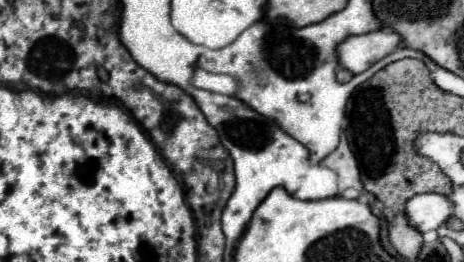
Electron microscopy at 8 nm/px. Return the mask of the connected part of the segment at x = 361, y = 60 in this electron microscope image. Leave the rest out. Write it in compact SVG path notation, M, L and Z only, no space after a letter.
M377 30L361 36L349 36L343 44L337 46L339 64L353 74L365 72L369 66L391 54L395 48L401 46L399 34L393 30Z

